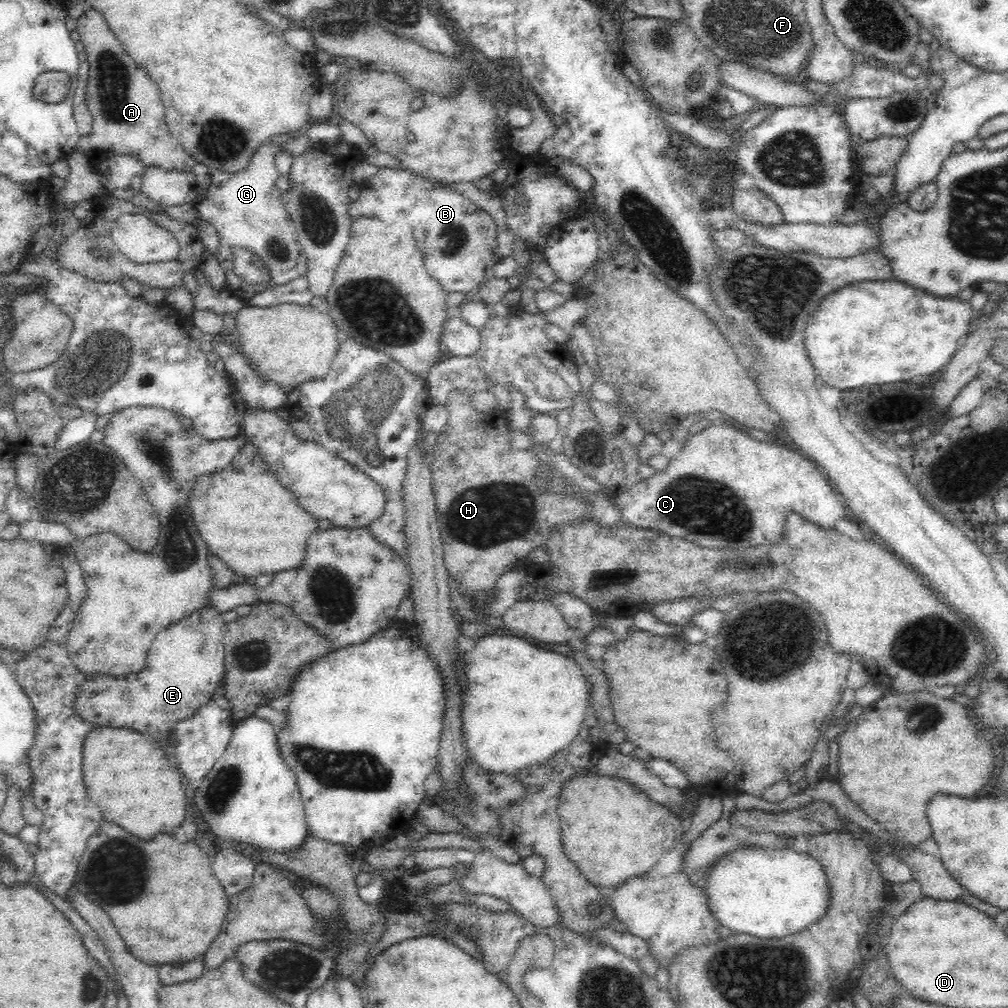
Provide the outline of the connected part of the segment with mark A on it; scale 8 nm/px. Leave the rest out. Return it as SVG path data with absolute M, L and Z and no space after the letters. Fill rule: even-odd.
M86 8L84 14L80 16L78 19L76 19L78 34L80 36L80 44L82 46L81 49L81 55L82 58L86 59L89 63L89 75L87 80L87 86L85 89L85 103L87 105L87 109L90 111L91 118L92 118L92 124L91 124L91 130L86 135L81 135L78 139L78 142L76 142L77 148L74 149L74 152L76 150L79 150L79 152L83 152L88 158L94 159L95 156L97 156L100 152L107 152L110 155L129 155L132 157L136 157L138 160L141 160L145 166L159 166L160 168L165 168L166 170L178 170L180 172L188 172L196 164L196 159L192 158L192 156L189 156L184 149L182 149L182 146L180 146L180 143L170 134L169 128L167 127L166 121L165 121L165 108L160 96L160 91L158 90L158 87L156 86L156 83L150 78L149 74L146 74L142 68L138 68L138 64L136 64L136 61L123 49L122 43L118 38L116 38L116 35L112 32L112 29L108 26L108 23L106 22L106 19L104 19L104 15L102 13L96 11L94 8Z

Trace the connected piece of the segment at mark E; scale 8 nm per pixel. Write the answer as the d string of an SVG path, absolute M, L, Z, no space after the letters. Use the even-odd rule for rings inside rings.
M206 606L188 620L161 630L148 651L144 668L124 676L90 675L75 700L75 709L90 726L128 728L172 746L172 726L192 716L223 686L224 627L221 612Z

